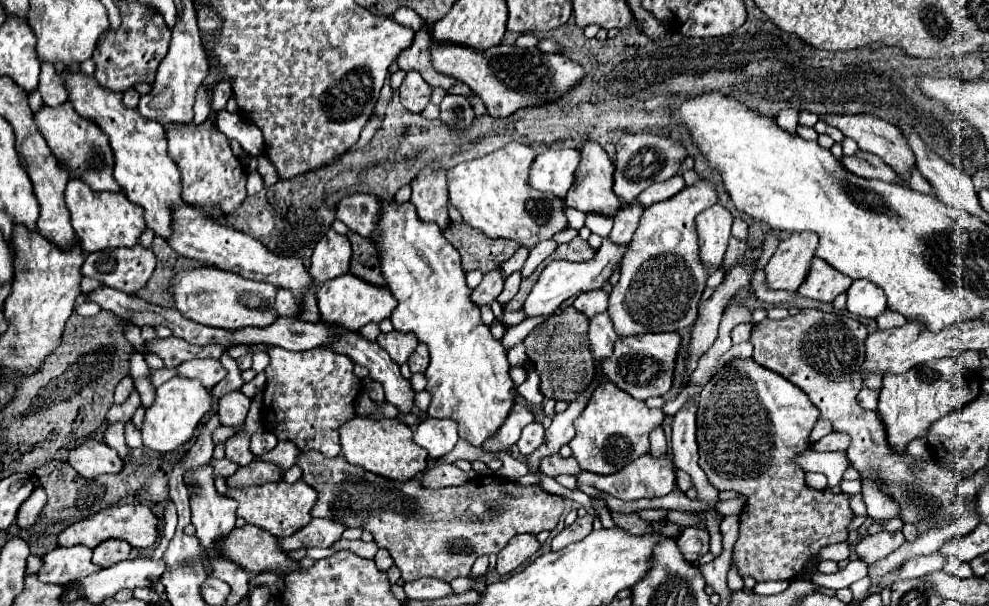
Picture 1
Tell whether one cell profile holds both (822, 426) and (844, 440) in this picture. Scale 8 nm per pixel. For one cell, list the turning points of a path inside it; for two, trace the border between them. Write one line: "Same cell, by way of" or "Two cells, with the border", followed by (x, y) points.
Two cells, with the border (813, 442), (819, 441), (820, 439), (822, 439), (822, 437), (825, 437), (826, 435), (833, 433), (834, 431)

